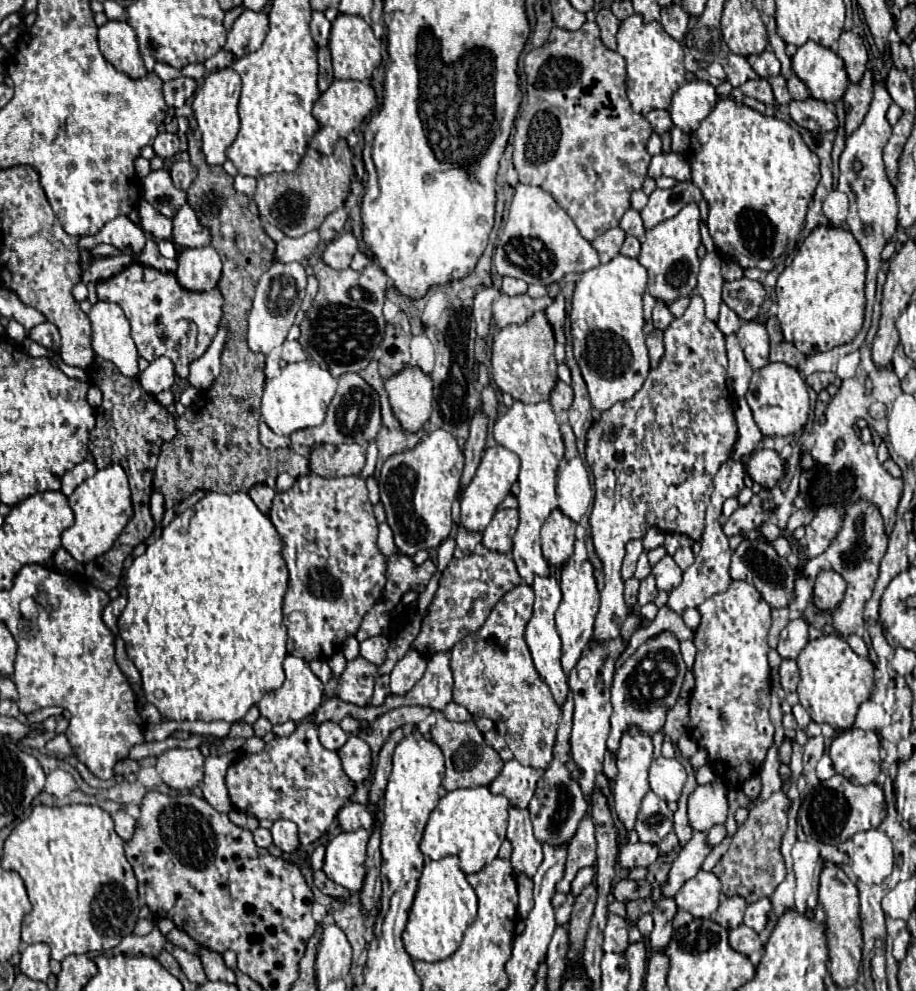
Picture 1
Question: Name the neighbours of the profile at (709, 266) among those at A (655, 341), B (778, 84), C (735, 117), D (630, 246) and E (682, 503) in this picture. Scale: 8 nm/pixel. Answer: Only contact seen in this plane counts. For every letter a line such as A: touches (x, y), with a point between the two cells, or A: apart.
A: apart
B: apart
C: touches (713, 242)
D: apart
E: touches (704, 307)

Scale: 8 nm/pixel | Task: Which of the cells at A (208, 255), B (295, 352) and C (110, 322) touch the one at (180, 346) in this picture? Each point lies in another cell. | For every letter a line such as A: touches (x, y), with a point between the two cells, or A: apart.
A: touches (190, 289)
B: apart
C: touches (126, 319)

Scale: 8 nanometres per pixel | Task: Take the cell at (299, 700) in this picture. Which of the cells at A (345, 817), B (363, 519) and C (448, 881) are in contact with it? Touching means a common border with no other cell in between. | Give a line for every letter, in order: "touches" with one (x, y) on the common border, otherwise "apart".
A: apart
B: touches (299, 657)
C: apart

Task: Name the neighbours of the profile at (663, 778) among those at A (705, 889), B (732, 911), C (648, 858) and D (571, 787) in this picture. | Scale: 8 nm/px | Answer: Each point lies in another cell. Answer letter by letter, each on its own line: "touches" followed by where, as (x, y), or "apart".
A: apart
B: apart
C: apart
D: apart

